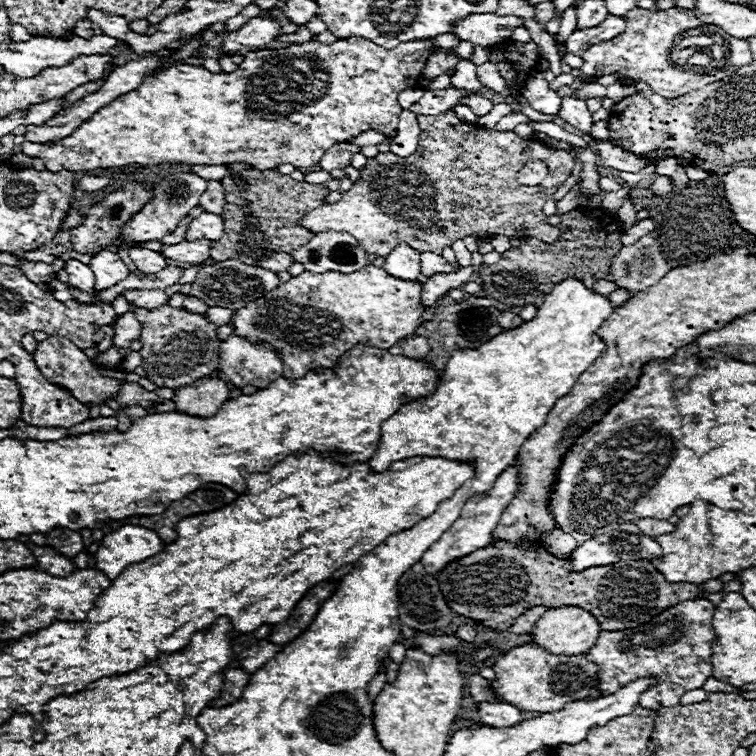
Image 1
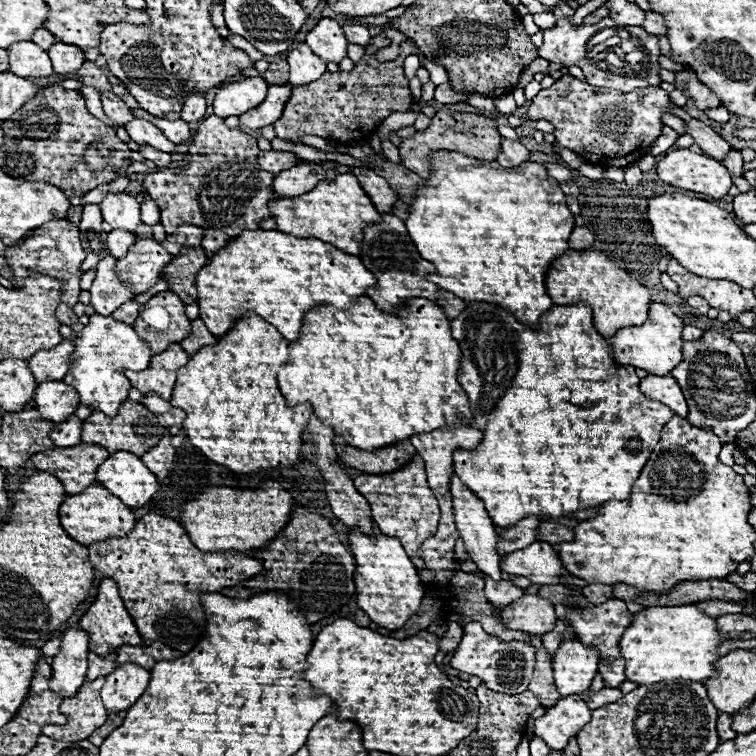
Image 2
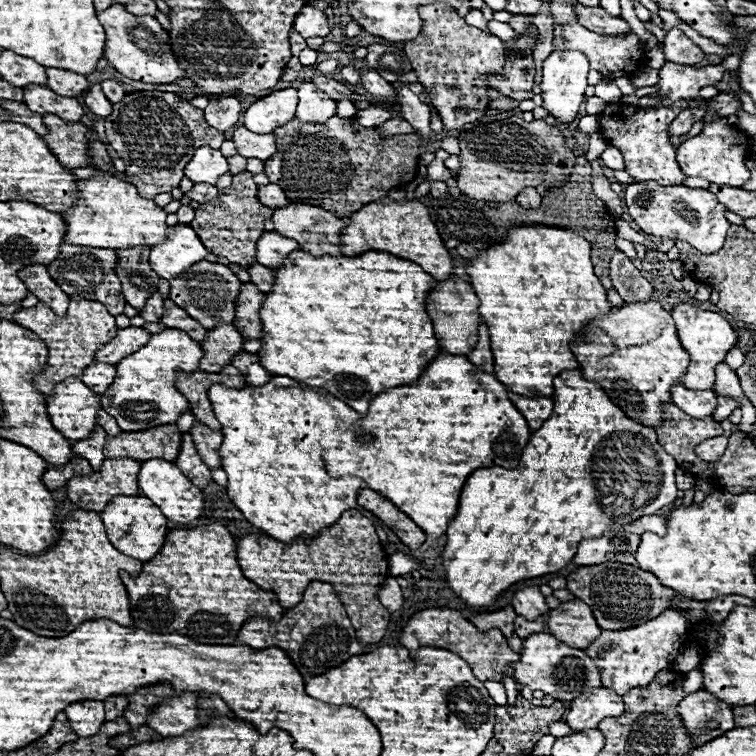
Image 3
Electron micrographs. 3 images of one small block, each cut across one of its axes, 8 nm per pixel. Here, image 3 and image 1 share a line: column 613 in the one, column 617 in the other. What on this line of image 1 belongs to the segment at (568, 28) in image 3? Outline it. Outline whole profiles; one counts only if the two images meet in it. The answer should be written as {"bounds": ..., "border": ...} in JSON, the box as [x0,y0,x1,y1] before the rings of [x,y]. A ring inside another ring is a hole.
{"bounds":[580,8,752,98],"border":[[[634,8],[630,10],[626,16],[626,30],[624,34],[616,36],[614,40],[598,42],[591,45],[586,52],[580,54],[580,58],[584,60],[582,64],[582,74],[586,76],[606,76],[612,74],[618,80],[634,80],[634,82],[646,82],[656,94],[664,96],[664,98],[678,98],[684,96],[686,92],[704,88],[706,84],[718,82],[726,76],[730,76],[734,70],[750,64],[752,52],[748,42],[740,40],[740,38],[730,38],[730,34],[722,32],[720,36],[728,42],[728,58],[726,64],[718,70],[712,70],[710,74],[702,74],[702,72],[690,72],[684,70],[682,66],[676,66],[668,54],[672,48],[674,38],[690,28],[702,28],[702,22],[698,22],[698,18],[694,18],[692,10],[686,8],[670,8],[670,10],[660,10],[660,12],[652,12],[652,10],[644,10],[644,8]]]}

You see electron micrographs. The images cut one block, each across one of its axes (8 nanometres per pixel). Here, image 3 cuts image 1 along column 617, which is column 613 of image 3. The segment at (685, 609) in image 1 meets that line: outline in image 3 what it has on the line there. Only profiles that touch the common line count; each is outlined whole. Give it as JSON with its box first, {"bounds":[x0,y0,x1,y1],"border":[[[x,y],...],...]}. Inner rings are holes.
{"bounds":[586,610,686,696],"border":[[[664,610],[658,618],[626,630],[602,630],[602,634],[586,648],[586,654],[600,668],[602,684],[624,696],[630,688],[648,686],[656,672],[668,668],[678,656],[678,648],[686,638],[686,620],[676,610]]]}

